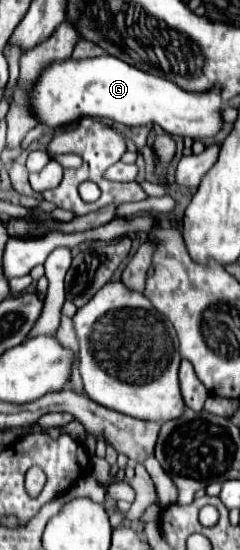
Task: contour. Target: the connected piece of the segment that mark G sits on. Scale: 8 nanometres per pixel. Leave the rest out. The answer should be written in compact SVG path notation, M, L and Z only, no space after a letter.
M103 55L103 57L93 57L93 59L67 59L67 61L57 61L47 65L41 75L35 79L31 89L27 91L29 97L29 109L31 115L39 125L49 125L49 127L65 127L69 123L75 123L83 117L99 117L99 119L113 119L123 125L135 127L135 125L145 125L145 123L159 123L165 133L169 135L185 135L191 139L203 139L203 137L215 137L217 131L221 129L221 97L219 91L211 93L187 93L179 89L173 81L155 77L149 73L143 73L121 59L113 55Z

